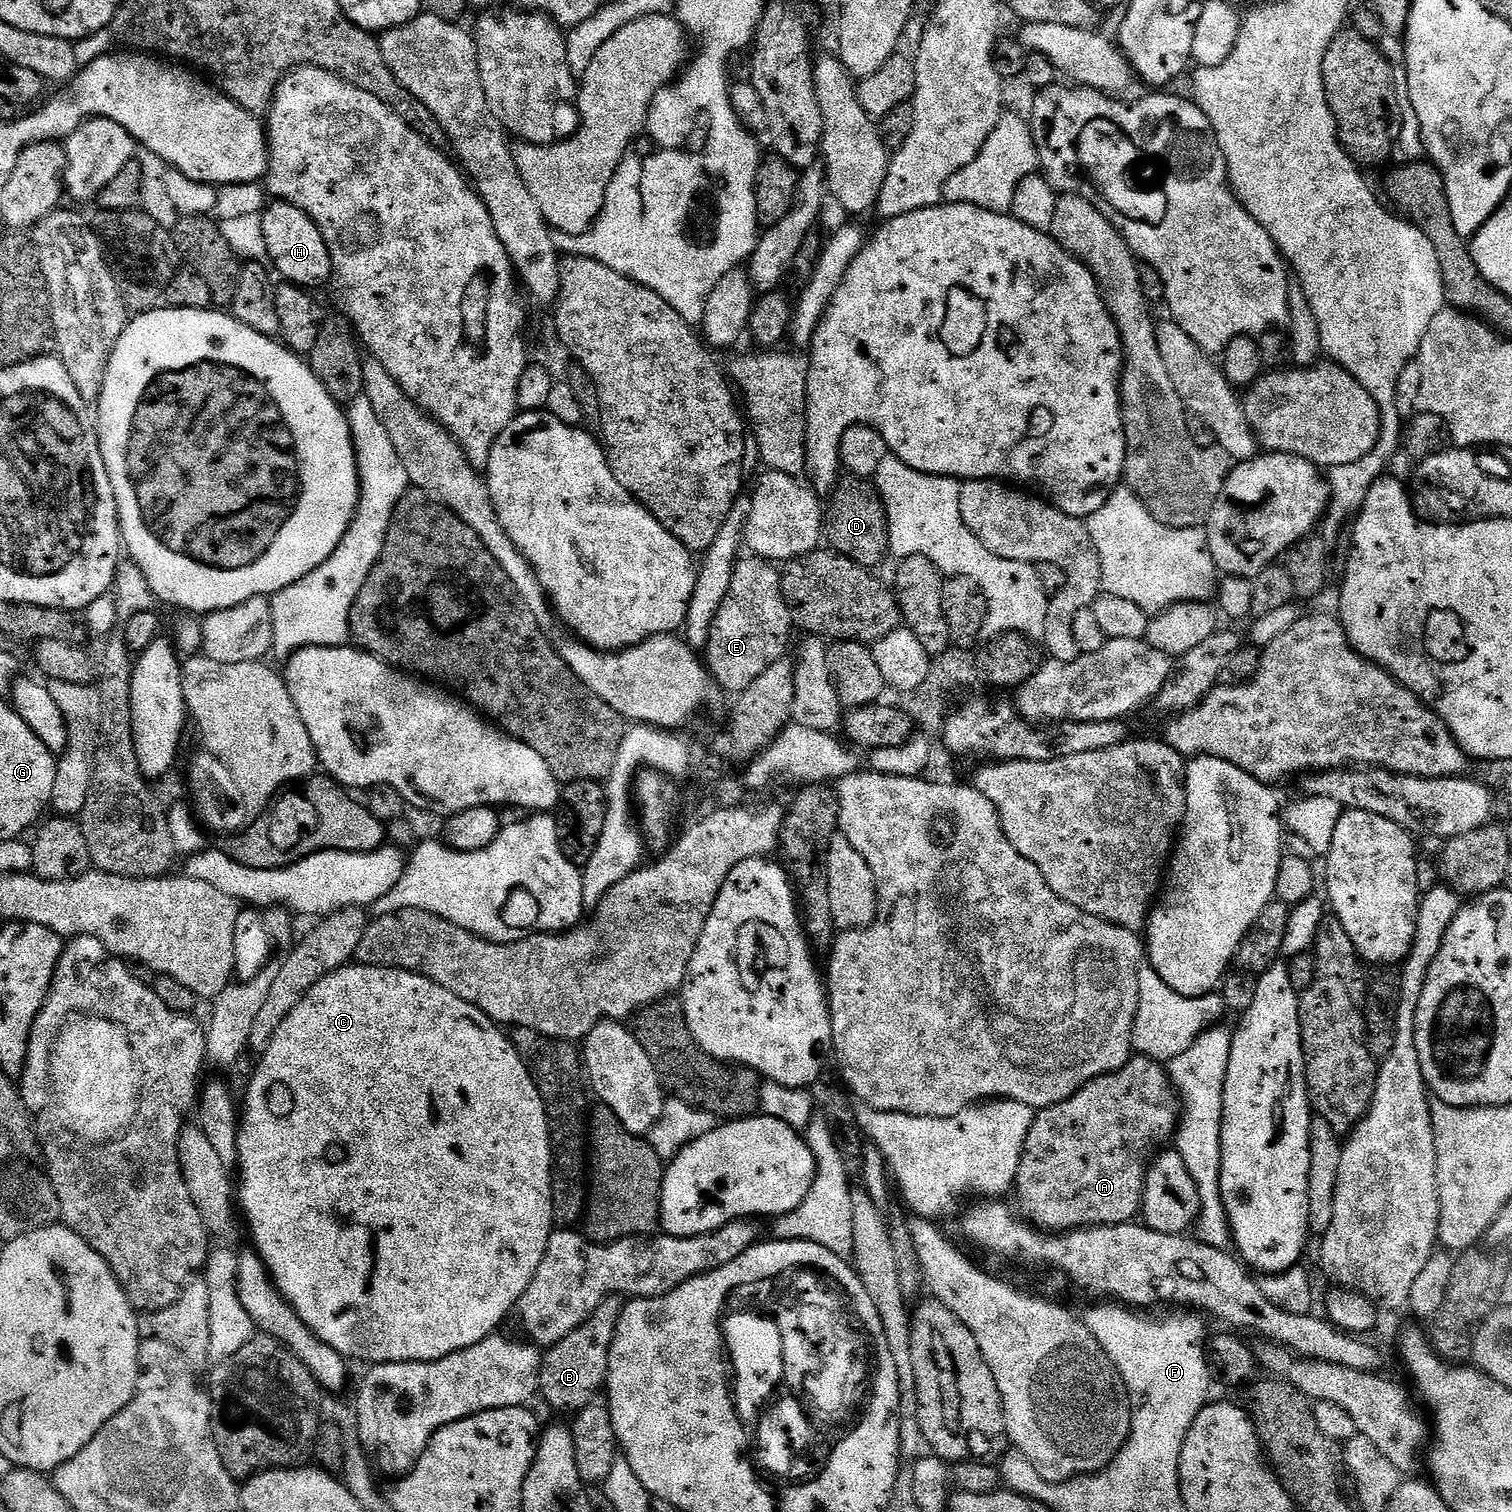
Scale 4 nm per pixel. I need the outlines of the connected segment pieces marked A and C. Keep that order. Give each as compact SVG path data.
M1133 1055L1122 1067L1105 1076L1094 1078L1086 1086L1082 1086L1066 1102L1058 1102L1049 1108L1039 1109L1033 1115L1030 1134L1026 1134L1026 1146L1022 1154L1022 1162L1018 1166L1018 1178L1014 1189L1015 1203L1018 1211L1029 1224L1040 1229L1041 1232L1059 1234L1070 1232L1078 1228L1101 1228L1111 1224L1126 1224L1135 1221L1141 1215L1144 1203L1144 1183L1148 1166L1156 1159L1158 1153L1165 1147L1164 1144L1176 1135L1178 1121L1182 1115L1180 1098L1176 1095L1176 1087L1168 1076L1168 1069L1161 1061L1152 1060L1148 1056Z
M353 963L351 966L339 968L326 978L318 981L311 990L286 1014L286 1022L274 1030L274 1038L259 1053L260 1061L252 1072L252 1081L248 1084L248 1093L242 1096L242 1115L240 1133L238 1134L238 1204L244 1207L244 1216L248 1219L248 1228L252 1231L254 1251L264 1259L268 1272L276 1288L290 1302L292 1309L326 1342L326 1346L334 1346L338 1354L342 1354L349 1362L361 1360L364 1366L378 1364L411 1364L413 1362L431 1362L441 1360L458 1350L466 1350L486 1337L493 1335L496 1328L508 1316L508 1311L515 1309L520 1303L522 1294L526 1294L526 1286L534 1278L542 1258L546 1254L546 1242L554 1231L552 1219L552 1143L550 1142L550 1125L544 1109L542 1098L538 1094L538 1086L532 1081L531 1074L524 1060L513 1046L505 1029L491 1020L482 1010L478 1010L470 1002L458 998L458 994L450 994L450 990L442 990L438 982L430 982L430 978L419 976L417 972L407 972L397 968L375 968L365 964Z

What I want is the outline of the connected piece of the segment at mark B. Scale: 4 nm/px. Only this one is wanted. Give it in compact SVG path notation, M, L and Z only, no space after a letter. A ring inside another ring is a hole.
M606 1297L598 1306L598 1310L594 1310L594 1314L590 1314L590 1318L586 1318L586 1322L578 1326L578 1330L566 1334L562 1342L543 1353L538 1392L541 1397L544 1395L544 1400L550 1407L557 1408L560 1412L575 1414L601 1395L608 1379L610 1350L624 1305L625 1301L621 1297Z

